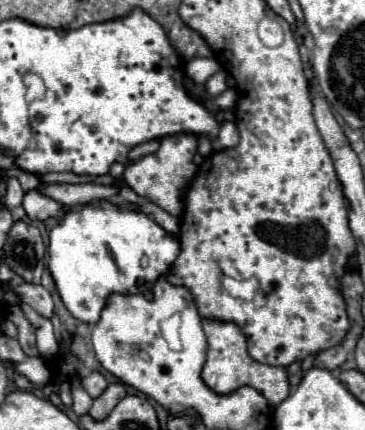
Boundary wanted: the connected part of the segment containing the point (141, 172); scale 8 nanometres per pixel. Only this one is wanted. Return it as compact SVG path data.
M179 133L179 135L175 135L175 139L173 139L173 135L165 137L161 141L161 147L157 153L145 155L145 157L133 161L131 165L127 163L123 179L137 195L151 199L155 205L159 205L167 213L179 217L181 215L181 191L185 191L185 187L189 185L189 179L197 171L197 165L193 163L195 151L197 151L197 137L195 135Z

